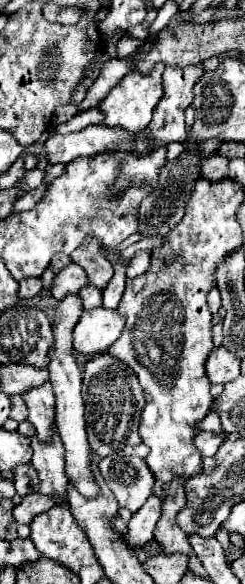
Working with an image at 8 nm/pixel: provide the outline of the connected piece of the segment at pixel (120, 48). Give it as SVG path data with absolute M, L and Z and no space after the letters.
M122 35L122 39L120 39L118 45L116 45L118 57L128 57L128 55L132 55L142 43L144 43L144 39L132 39L132 37L128 37L128 35Z

